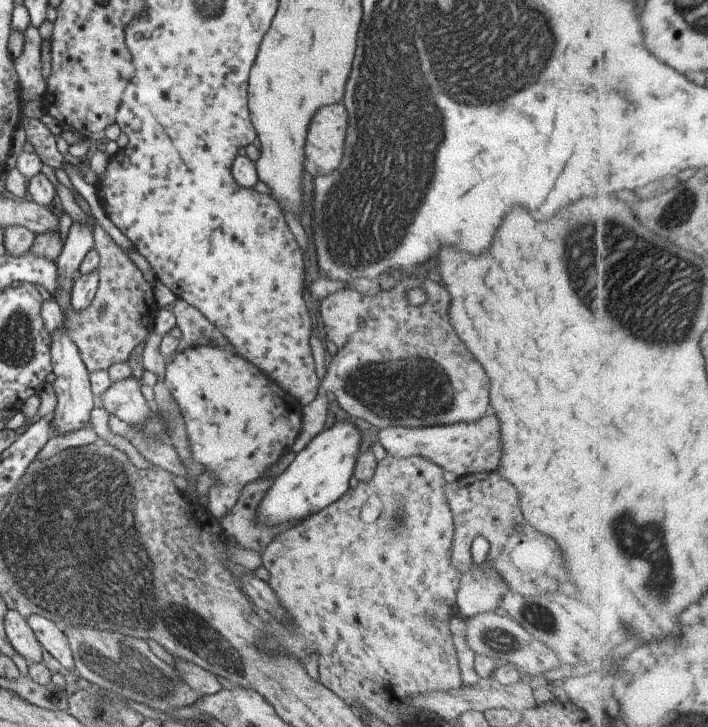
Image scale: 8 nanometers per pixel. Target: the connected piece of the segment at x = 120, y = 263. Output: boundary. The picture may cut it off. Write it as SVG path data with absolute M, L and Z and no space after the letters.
M94 218L93 249L99 255L96 268L99 279L95 298L84 311L75 312L70 306L67 314L68 335L78 348L80 357L91 372L108 371L112 364L128 360L130 352L146 339L160 310L154 294L154 285L146 282L142 272L128 258L122 248L104 232Z

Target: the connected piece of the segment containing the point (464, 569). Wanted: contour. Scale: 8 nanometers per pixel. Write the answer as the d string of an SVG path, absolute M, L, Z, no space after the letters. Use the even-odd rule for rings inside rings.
M496 471L475 473L446 483L444 495L455 521L451 562L462 578L484 578L484 583L506 582L510 586L509 591L528 597L558 588L556 584L564 580L564 574L560 574L560 546L524 520L518 506L518 492L508 480ZM476 536L484 536L490 543L490 551L483 563L485 568L479 568L472 562L471 543Z

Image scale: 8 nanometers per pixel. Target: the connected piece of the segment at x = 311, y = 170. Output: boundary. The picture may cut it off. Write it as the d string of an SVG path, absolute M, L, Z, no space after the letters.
M342 104L326 106L316 112L306 142L306 174L310 180L334 172L344 156L348 132L348 112Z

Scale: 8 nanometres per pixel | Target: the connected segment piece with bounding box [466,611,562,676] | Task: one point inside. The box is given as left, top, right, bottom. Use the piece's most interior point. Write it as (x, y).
(501, 638)

